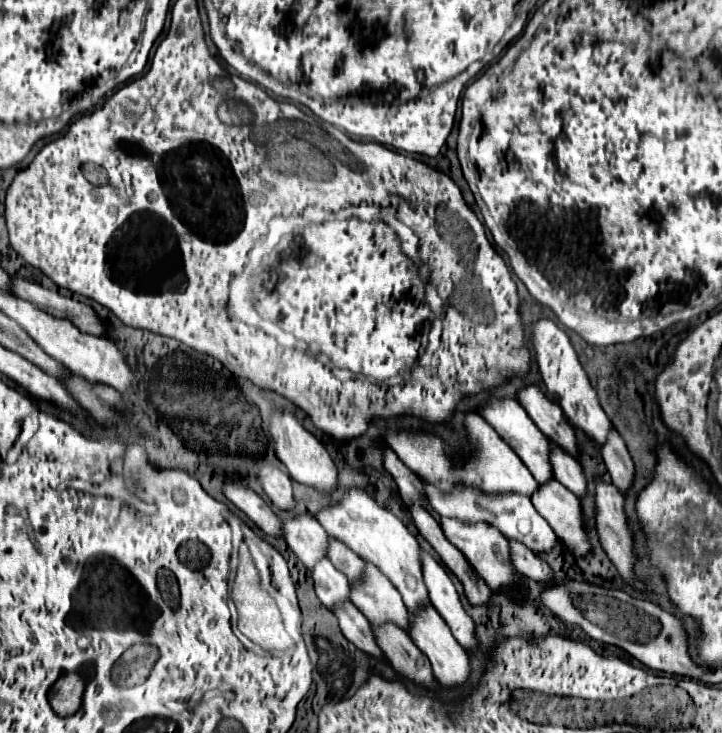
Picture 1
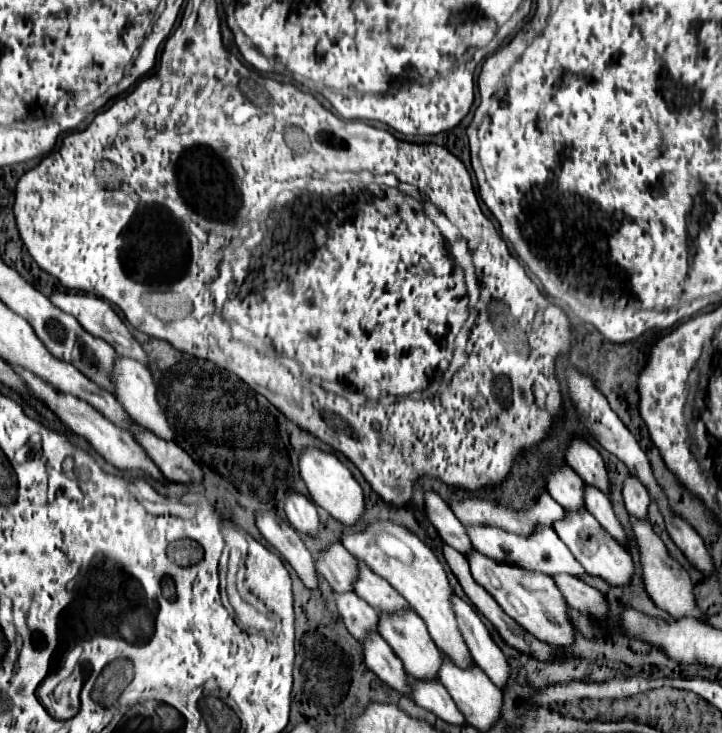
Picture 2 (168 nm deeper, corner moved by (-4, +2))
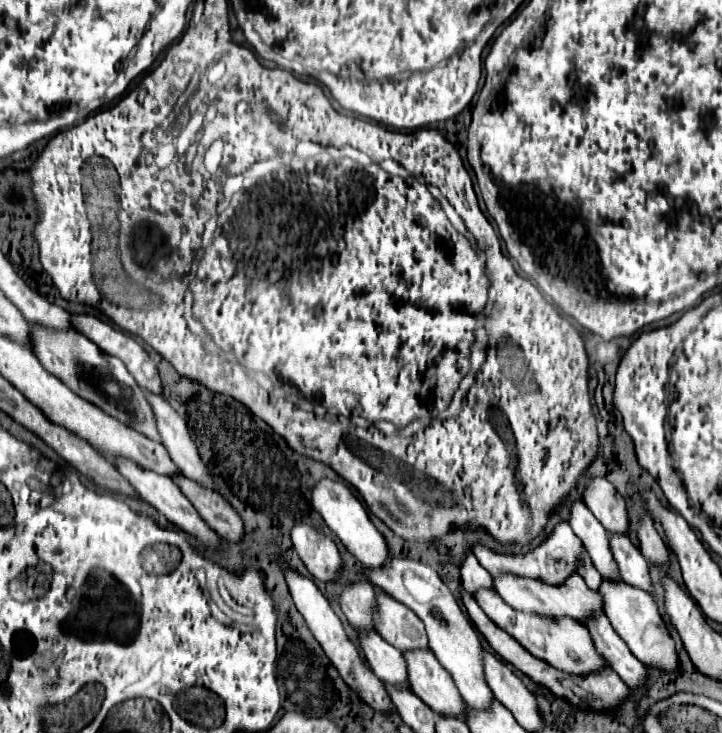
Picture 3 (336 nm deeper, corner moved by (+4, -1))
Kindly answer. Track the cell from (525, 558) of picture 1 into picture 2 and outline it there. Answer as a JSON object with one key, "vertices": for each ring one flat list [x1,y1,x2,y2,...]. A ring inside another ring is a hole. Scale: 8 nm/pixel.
{"vertices":[[567,573,553,575,553,579,555,579,555,585,559,587,559,591,563,593,565,601,571,607,575,607,579,611,587,611,587,613,595,615,597,619,607,621,607,603,605,603,605,597,597,589,589,587,581,579,571,577]]}

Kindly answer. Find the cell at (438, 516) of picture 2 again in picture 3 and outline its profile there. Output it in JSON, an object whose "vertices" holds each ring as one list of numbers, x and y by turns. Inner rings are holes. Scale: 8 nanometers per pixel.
{"vertices":[[473,554,465,556,465,562,461,566,461,578,463,578,463,588,471,596,475,596,475,592,481,588,493,588,491,574,475,560]]}

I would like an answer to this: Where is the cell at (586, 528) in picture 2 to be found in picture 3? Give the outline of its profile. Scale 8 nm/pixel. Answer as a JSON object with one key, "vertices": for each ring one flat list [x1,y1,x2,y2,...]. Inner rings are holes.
{"vertices":[[603,580,601,588,603,598,605,598,605,614,613,626,613,630,623,638,623,642,627,644,627,648,631,650,631,654,635,658,639,658,645,666,661,670,661,672,681,672,681,664,679,664,679,656,675,650,675,640,671,638,667,624,663,622,657,602,653,596,649,596,647,592,643,594,643,590,639,588,631,588,625,582,607,582]]}

